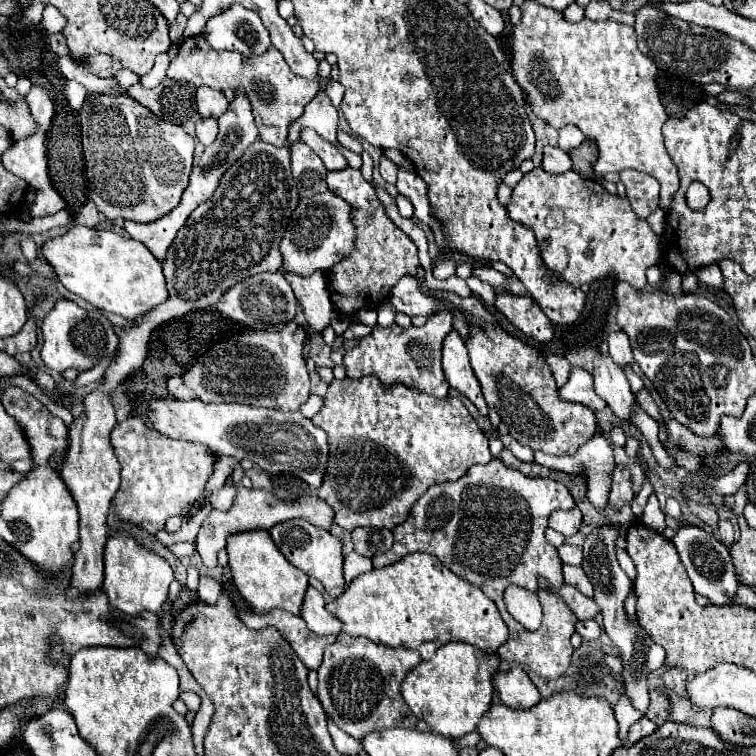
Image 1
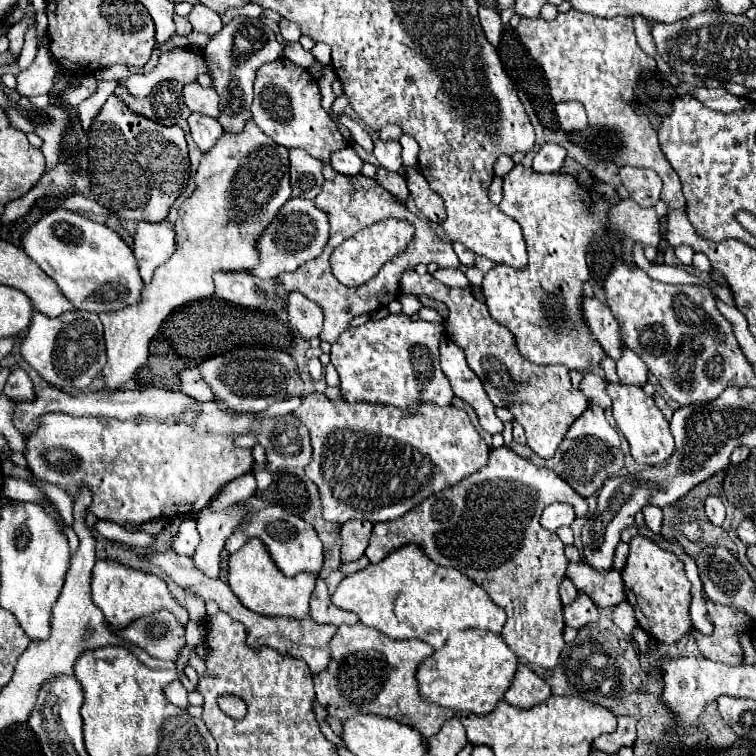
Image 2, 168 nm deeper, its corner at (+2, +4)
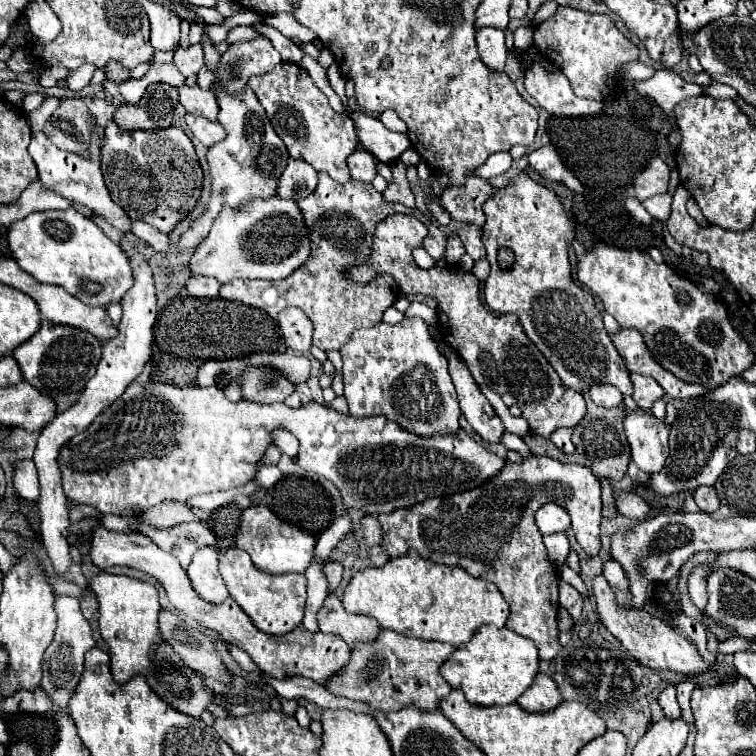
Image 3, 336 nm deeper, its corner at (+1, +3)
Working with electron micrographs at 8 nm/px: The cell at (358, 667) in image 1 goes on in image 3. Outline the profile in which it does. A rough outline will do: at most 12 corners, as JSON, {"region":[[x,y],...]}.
{"region":[[381,629],[327,683],[379,711],[437,709],[455,647]]}

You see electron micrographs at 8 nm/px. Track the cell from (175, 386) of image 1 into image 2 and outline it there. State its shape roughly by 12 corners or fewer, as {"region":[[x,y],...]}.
{"region":[[198,368],[180,372],[180,390],[198,400],[214,400]]}

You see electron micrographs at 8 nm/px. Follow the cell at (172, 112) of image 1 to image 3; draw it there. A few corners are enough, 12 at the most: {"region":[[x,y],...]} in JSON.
{"region":[[149,85],[115,111],[117,127],[165,129],[179,105],[171,85]]}

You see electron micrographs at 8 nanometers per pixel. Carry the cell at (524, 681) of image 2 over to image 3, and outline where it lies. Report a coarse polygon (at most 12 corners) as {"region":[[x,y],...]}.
{"region":[[545,673],[517,699],[525,711],[555,709],[563,699]]}

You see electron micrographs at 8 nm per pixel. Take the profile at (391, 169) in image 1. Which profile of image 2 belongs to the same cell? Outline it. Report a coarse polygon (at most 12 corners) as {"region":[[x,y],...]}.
{"region":[[378,168],[378,180],[400,200],[408,198],[402,174]]}

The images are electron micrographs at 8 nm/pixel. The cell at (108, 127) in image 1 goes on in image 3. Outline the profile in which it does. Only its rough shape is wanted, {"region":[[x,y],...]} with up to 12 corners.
{"region":[[179,127],[121,131],[101,169],[113,201],[169,233],[203,187]]}

